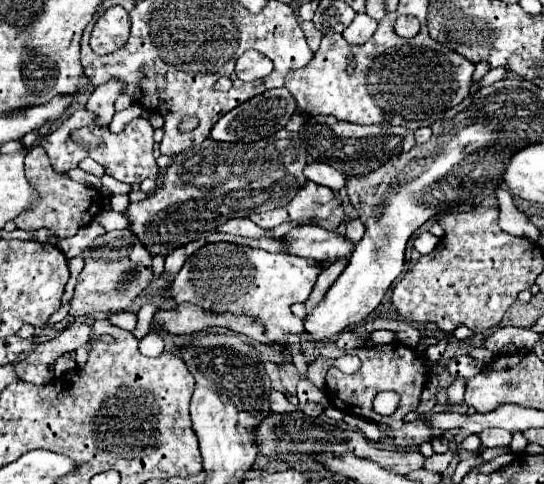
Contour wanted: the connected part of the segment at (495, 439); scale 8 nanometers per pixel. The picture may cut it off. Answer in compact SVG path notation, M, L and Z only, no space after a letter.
M491 428L479 434L483 446L509 446L513 440L513 434L503 428Z

